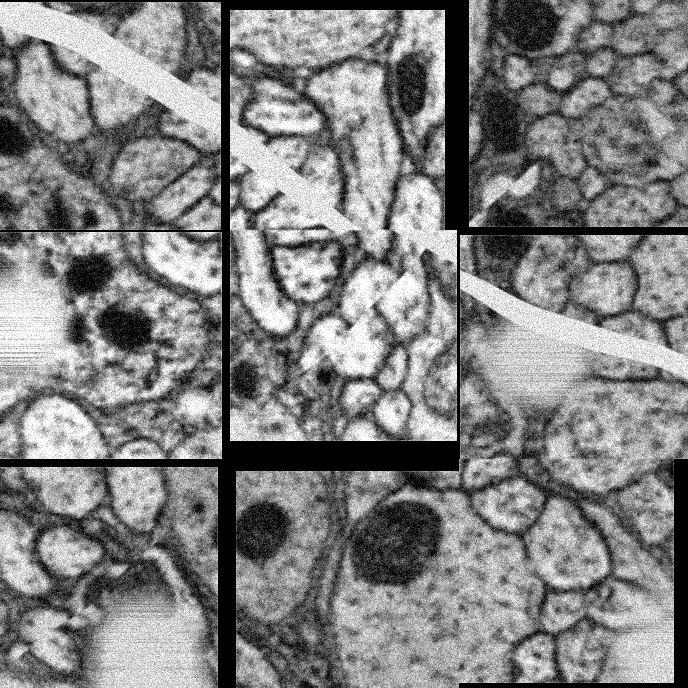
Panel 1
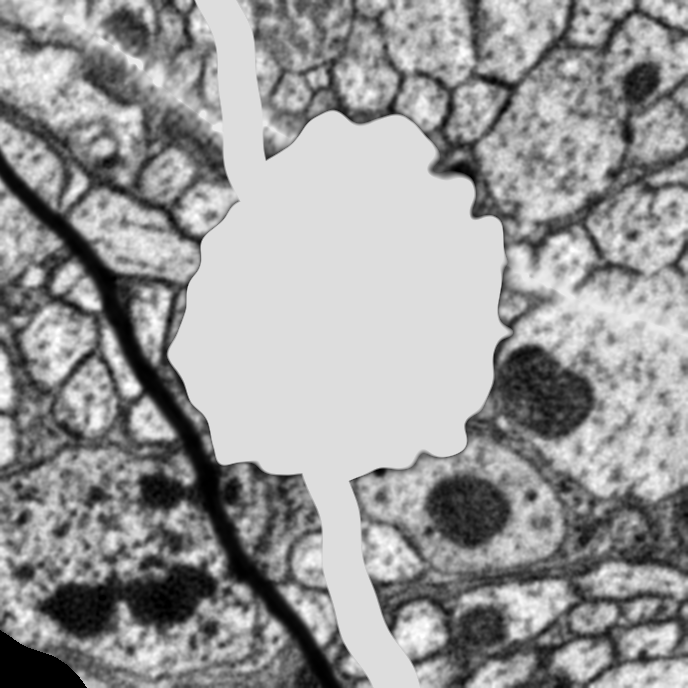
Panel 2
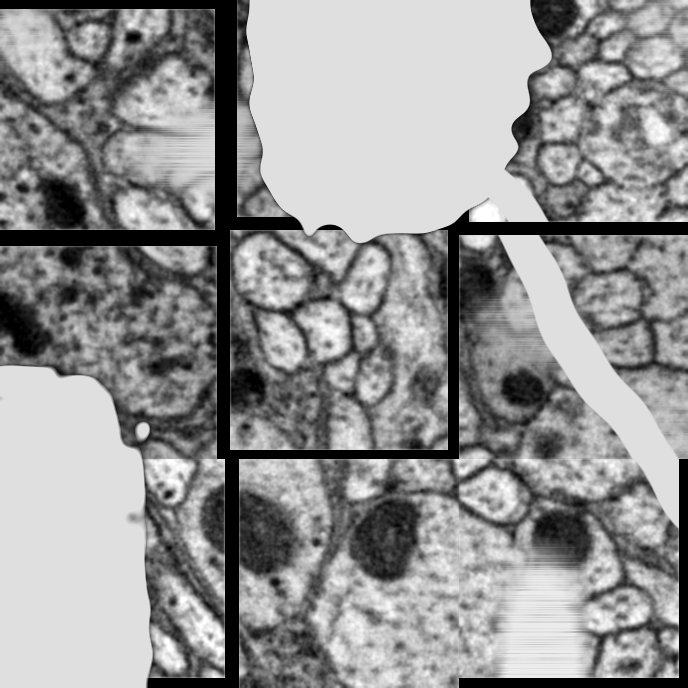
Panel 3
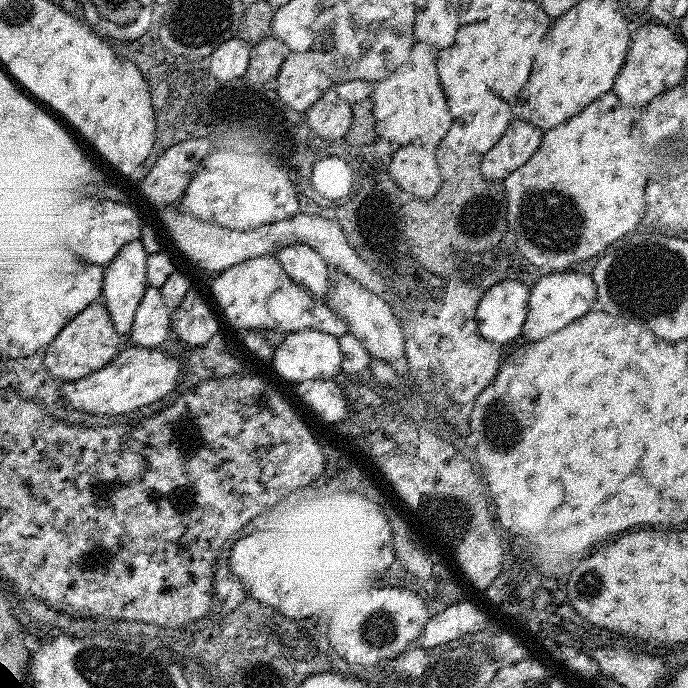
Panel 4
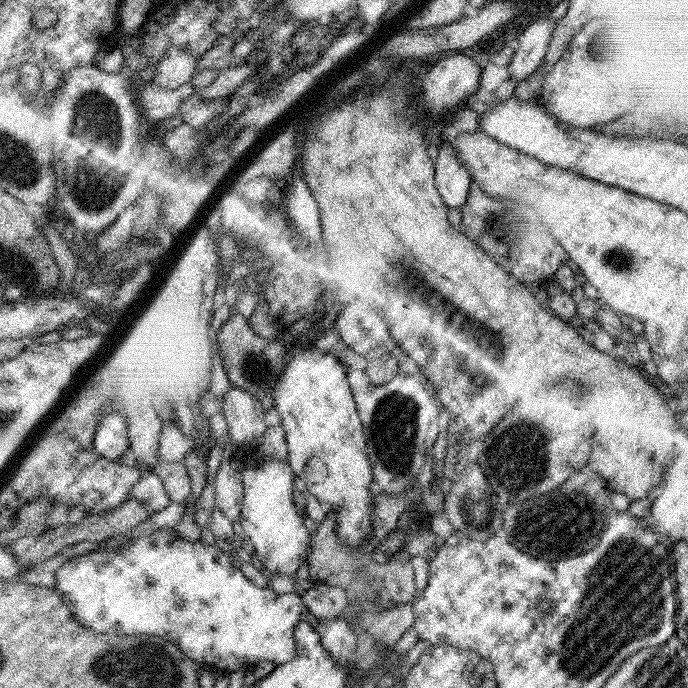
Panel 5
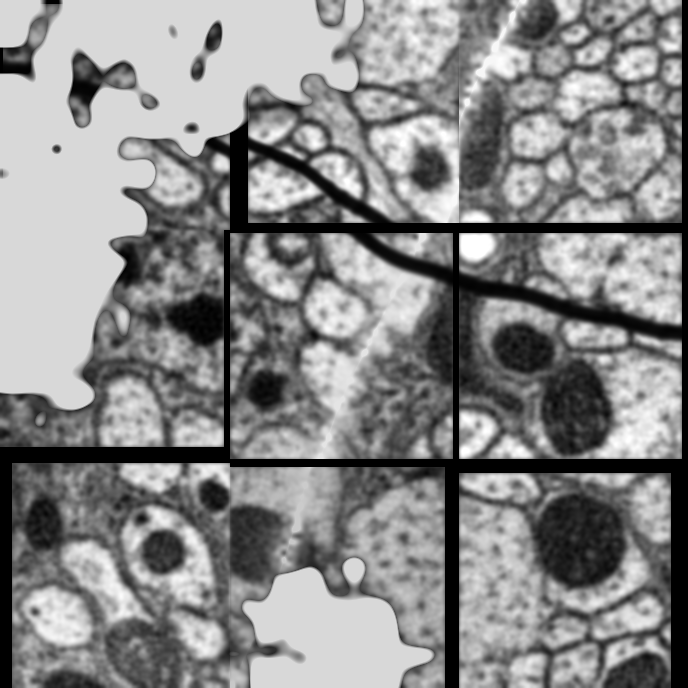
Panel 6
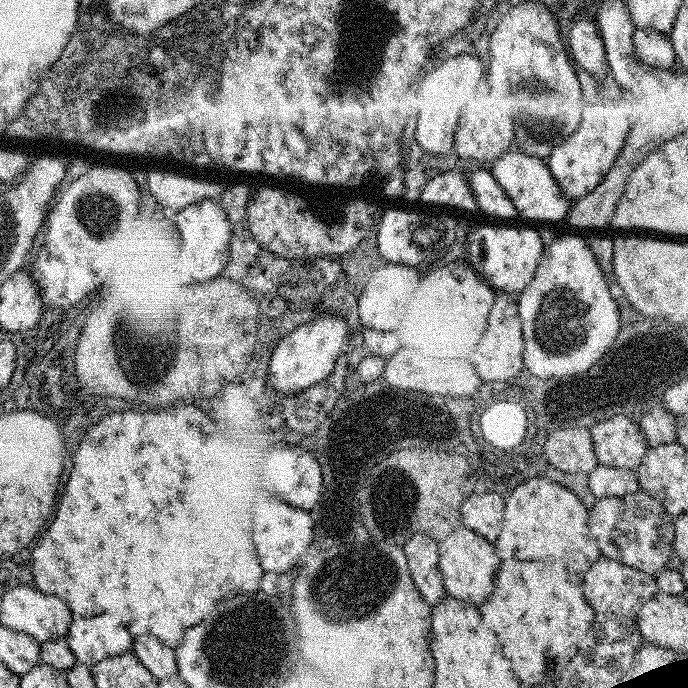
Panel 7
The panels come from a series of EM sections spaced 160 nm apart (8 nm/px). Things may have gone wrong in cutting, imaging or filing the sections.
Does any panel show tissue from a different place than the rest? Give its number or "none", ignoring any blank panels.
5

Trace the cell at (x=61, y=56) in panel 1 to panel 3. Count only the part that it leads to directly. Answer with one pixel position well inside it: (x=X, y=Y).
(x=90, y=40)

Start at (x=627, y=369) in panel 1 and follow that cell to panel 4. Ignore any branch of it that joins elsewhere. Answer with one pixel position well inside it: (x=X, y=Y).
(x=514, y=149)

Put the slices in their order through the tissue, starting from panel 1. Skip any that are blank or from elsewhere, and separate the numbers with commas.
1, 2, 3, 4, 6, 7

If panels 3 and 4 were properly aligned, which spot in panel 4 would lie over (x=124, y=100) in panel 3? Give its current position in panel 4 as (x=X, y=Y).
(x=30, y=324)

